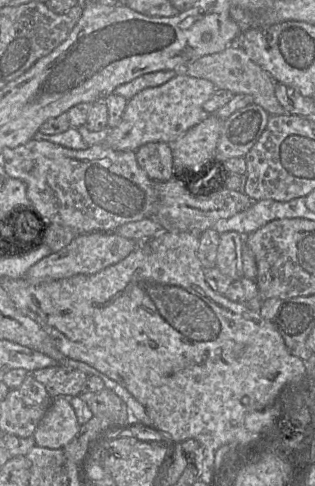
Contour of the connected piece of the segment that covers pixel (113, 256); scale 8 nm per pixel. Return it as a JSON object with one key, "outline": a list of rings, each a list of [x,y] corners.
{"outline":[[[116,232],[82,233],[60,251],[51,253],[32,266],[26,273],[25,278],[31,283],[42,283],[44,281],[59,280],[76,275],[96,274],[126,258],[140,243],[120,236]]]}

